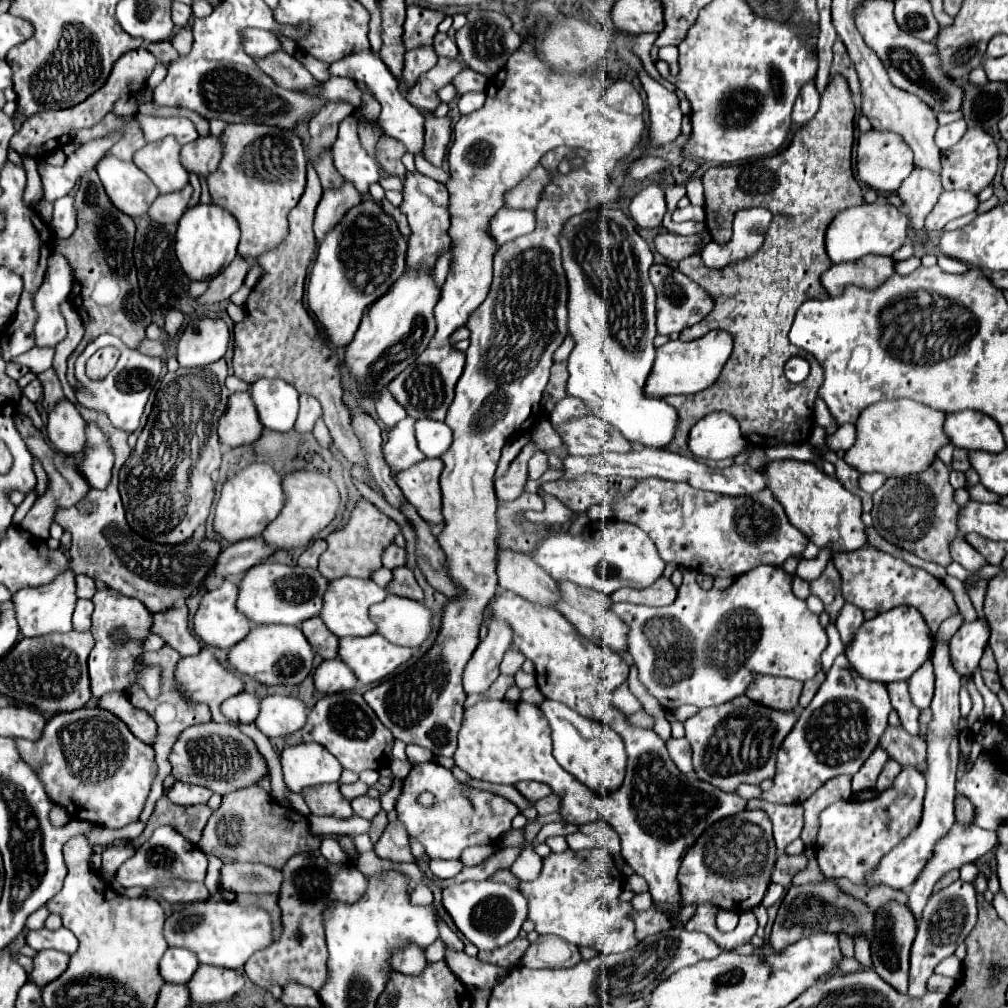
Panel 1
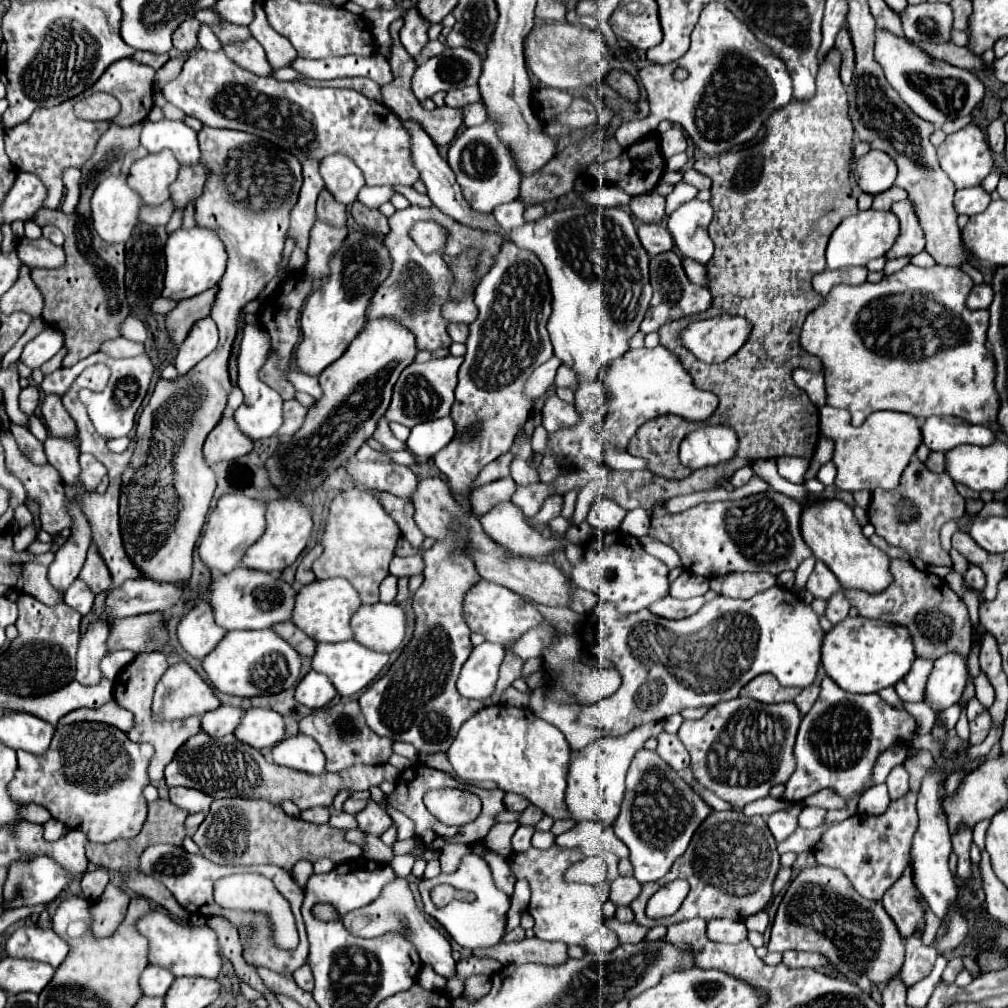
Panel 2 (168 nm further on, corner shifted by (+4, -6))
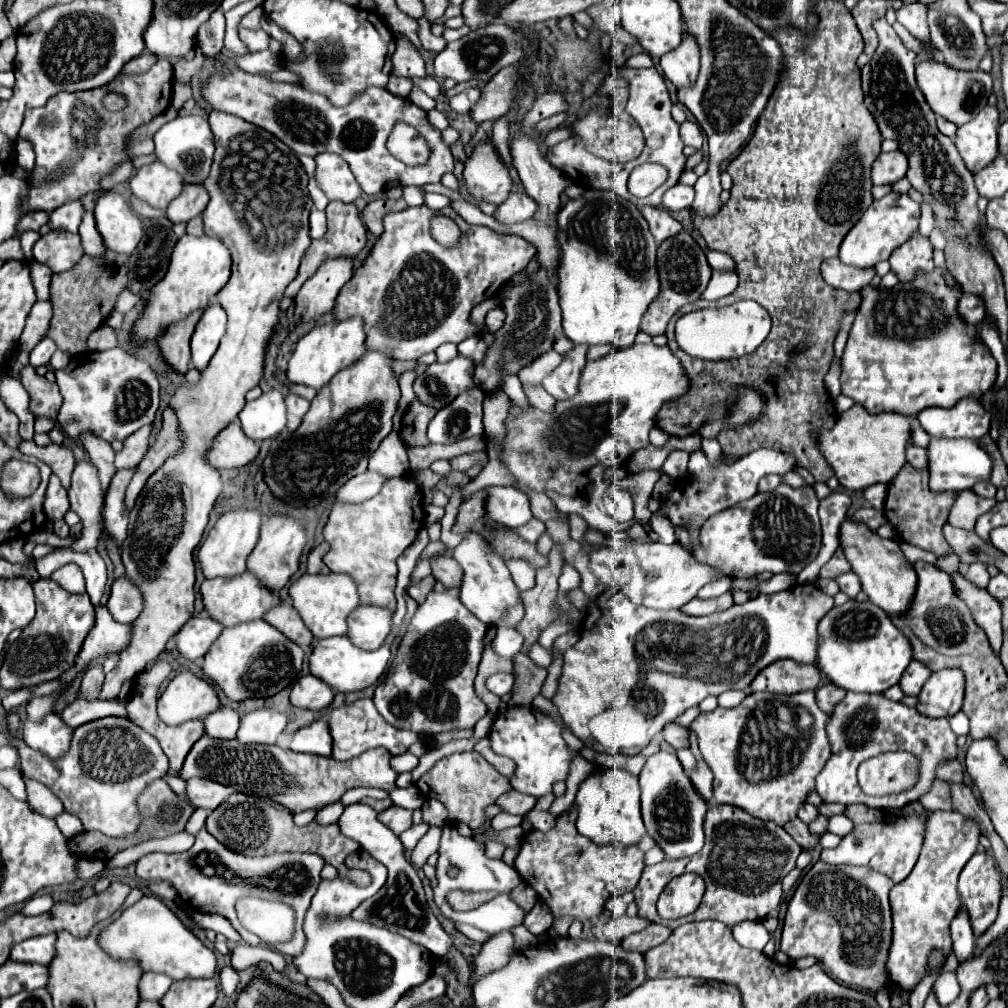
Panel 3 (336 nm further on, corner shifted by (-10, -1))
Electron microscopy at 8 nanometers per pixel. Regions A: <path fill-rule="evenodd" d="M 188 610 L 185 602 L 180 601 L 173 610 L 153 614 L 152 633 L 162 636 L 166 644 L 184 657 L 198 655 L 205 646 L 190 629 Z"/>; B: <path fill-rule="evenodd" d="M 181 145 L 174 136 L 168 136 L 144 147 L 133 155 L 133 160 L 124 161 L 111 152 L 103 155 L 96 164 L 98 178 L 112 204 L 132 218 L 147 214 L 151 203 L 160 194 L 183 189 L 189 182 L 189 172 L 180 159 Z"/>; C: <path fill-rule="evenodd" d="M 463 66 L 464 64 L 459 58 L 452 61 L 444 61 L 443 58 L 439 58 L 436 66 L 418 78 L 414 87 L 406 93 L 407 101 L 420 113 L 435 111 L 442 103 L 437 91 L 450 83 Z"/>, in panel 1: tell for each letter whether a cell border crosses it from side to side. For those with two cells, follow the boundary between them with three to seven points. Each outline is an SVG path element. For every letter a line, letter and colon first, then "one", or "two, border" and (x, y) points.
A: one
B: two, border (133, 159), (133, 162), (149, 178), (160, 193)
C: one

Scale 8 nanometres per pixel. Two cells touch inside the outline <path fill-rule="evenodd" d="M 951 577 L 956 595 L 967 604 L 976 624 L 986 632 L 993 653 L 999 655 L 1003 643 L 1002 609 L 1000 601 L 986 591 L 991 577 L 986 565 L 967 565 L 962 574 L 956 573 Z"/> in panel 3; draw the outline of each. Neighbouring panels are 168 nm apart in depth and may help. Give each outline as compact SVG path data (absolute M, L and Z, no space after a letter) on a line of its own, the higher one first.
M973 563L967 565L962 575L966 581L971 582L972 585L982 589L987 588L987 584L991 577L988 575L986 565L983 563Z
M956 573L951 577L956 589L956 595L967 604L976 624L986 632L993 653L999 655L1003 643L1000 601L990 595L986 589L976 587L971 582L966 581L961 573Z

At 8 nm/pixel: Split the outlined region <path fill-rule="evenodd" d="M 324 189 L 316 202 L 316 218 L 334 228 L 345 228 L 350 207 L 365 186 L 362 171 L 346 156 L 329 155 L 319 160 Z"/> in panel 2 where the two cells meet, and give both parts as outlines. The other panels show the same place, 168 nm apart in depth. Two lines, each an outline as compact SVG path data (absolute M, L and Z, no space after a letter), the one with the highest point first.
M339 154L319 160L319 173L324 188L338 203L348 207L355 203L358 192L365 186L361 169L349 157Z
M325 188L318 195L315 213L318 221L334 228L345 228L350 215L348 206L338 203Z

